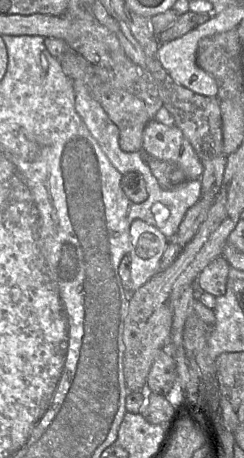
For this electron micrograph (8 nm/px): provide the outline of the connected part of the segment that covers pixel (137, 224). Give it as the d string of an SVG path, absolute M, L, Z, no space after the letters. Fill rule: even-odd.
M135 219L130 226L131 292L160 271L160 260L168 239L154 225Z

